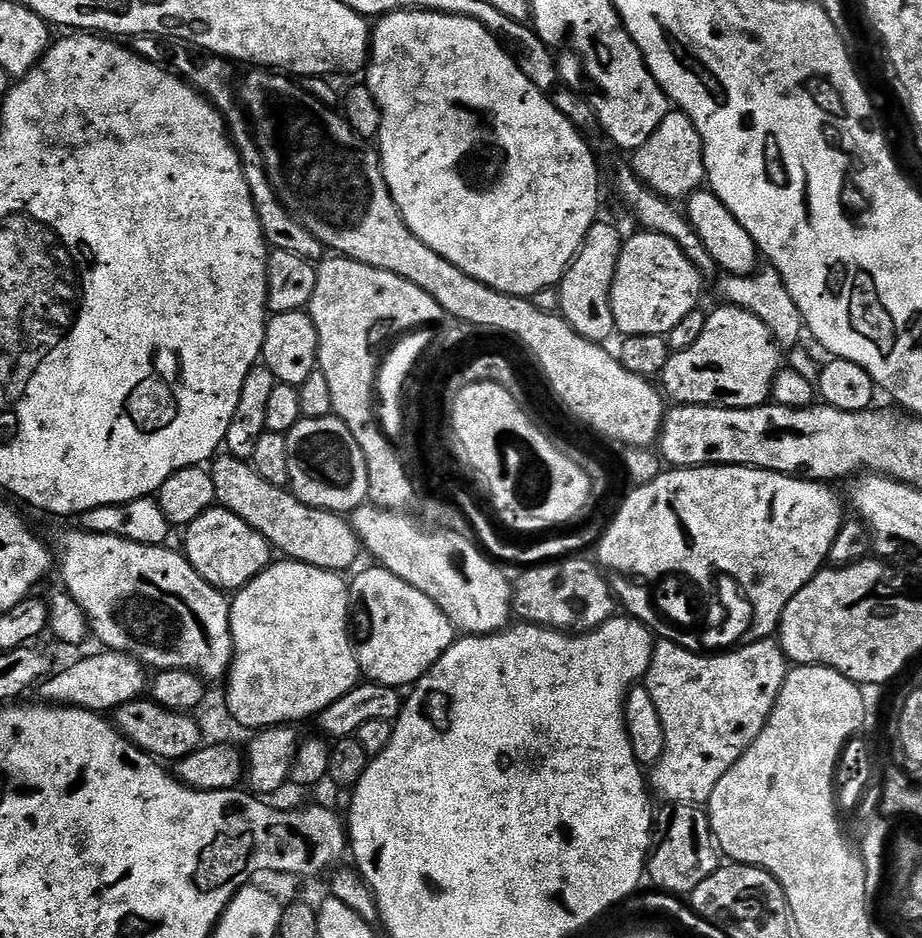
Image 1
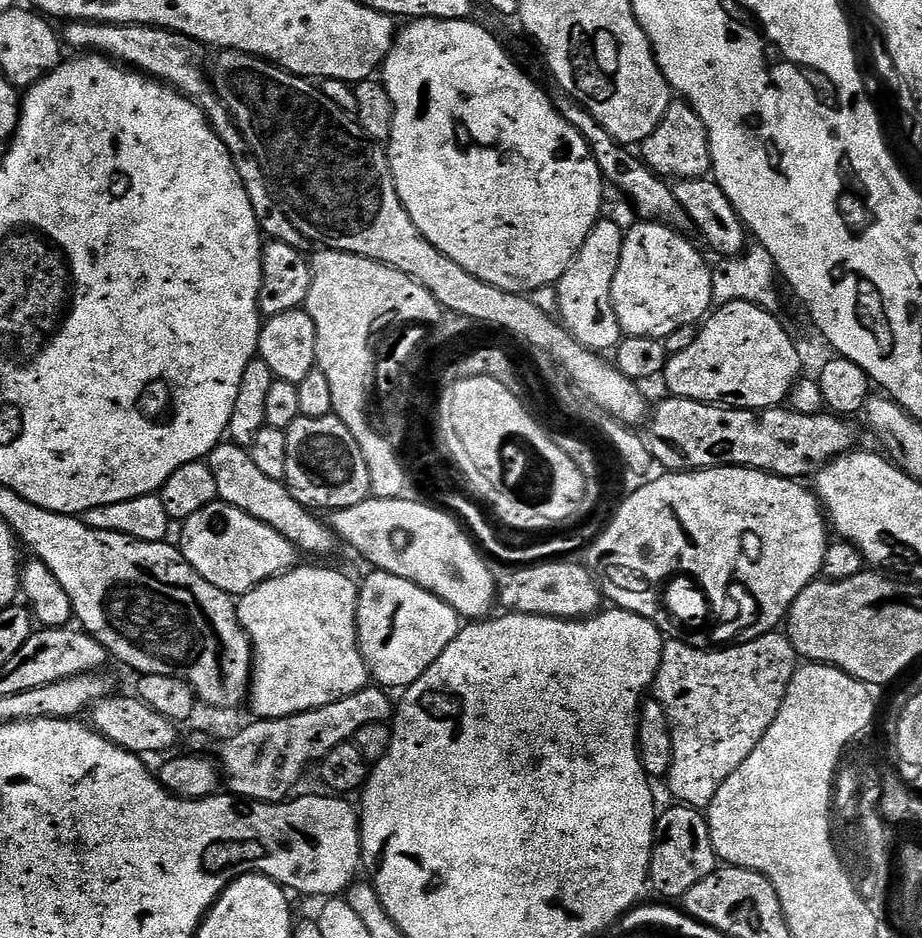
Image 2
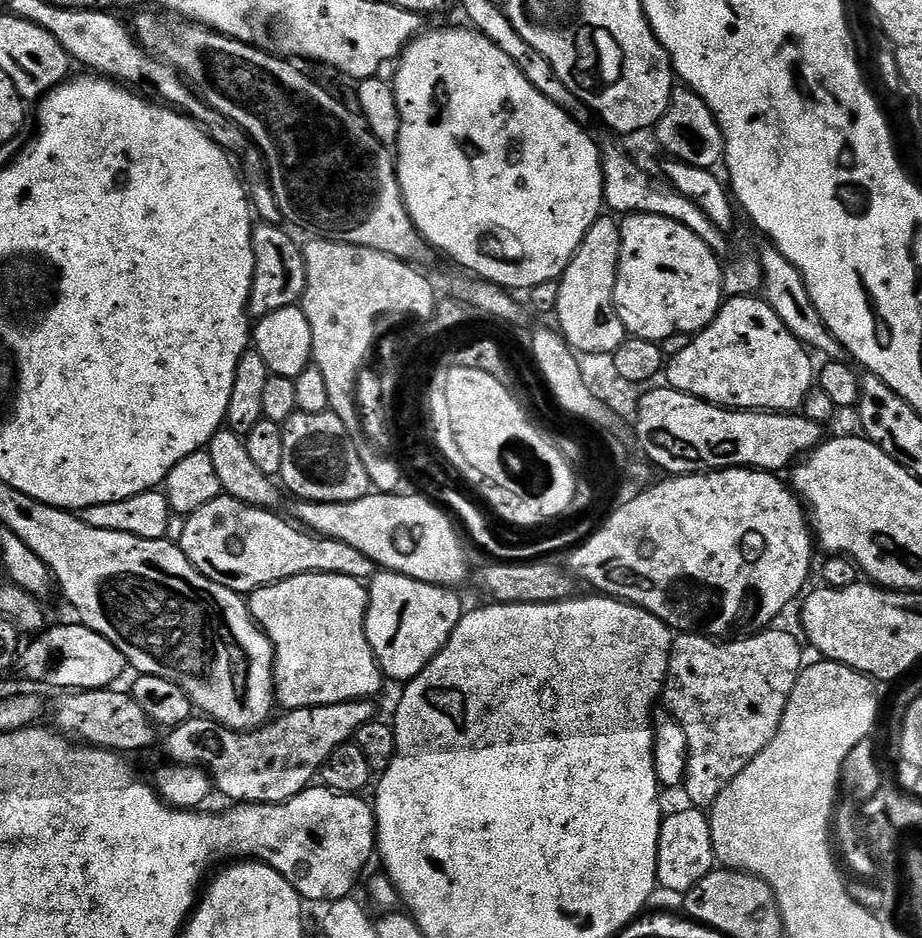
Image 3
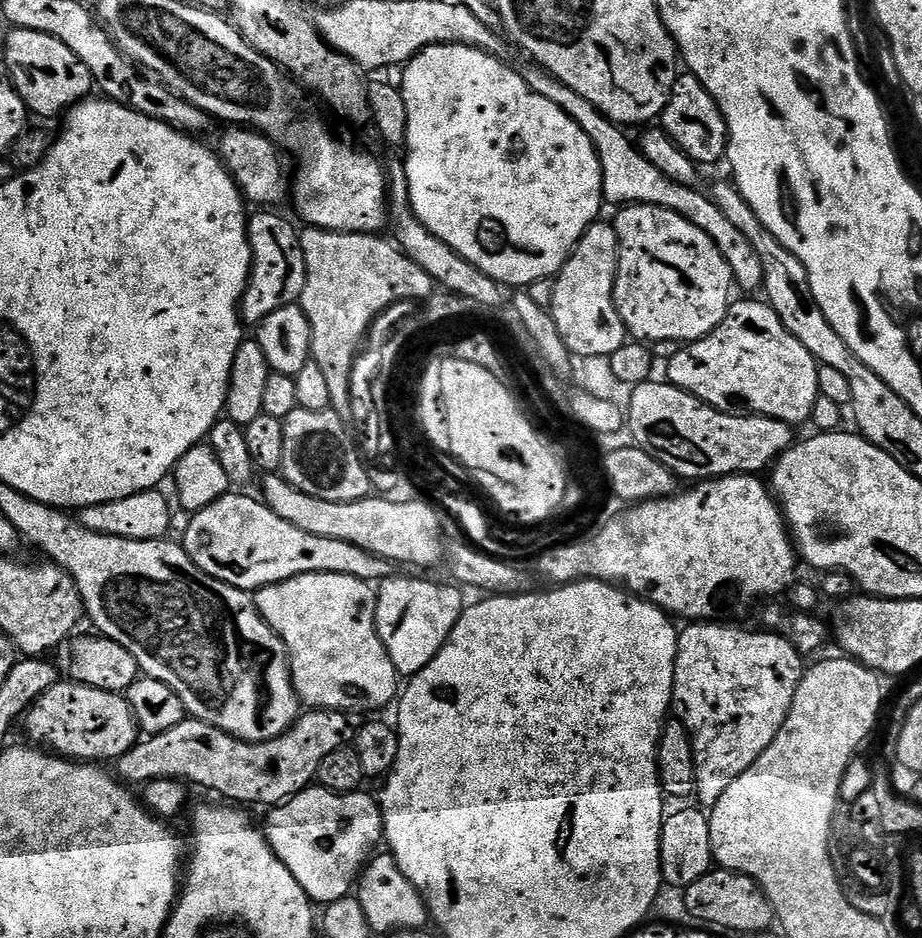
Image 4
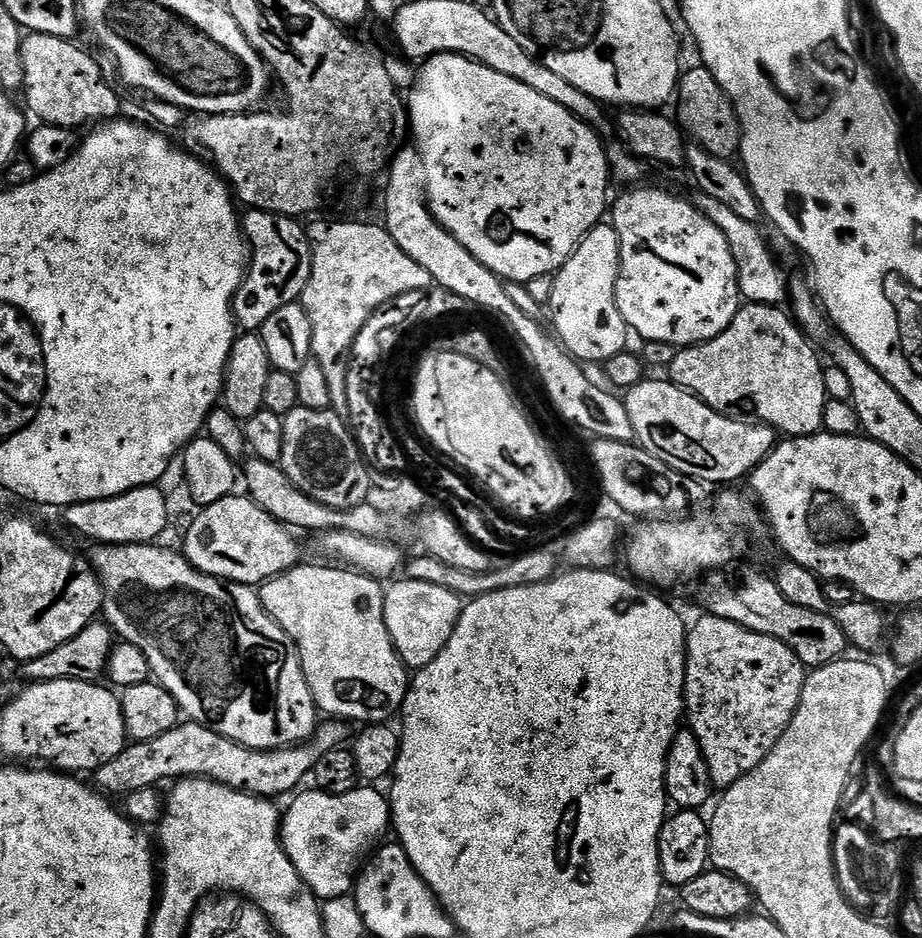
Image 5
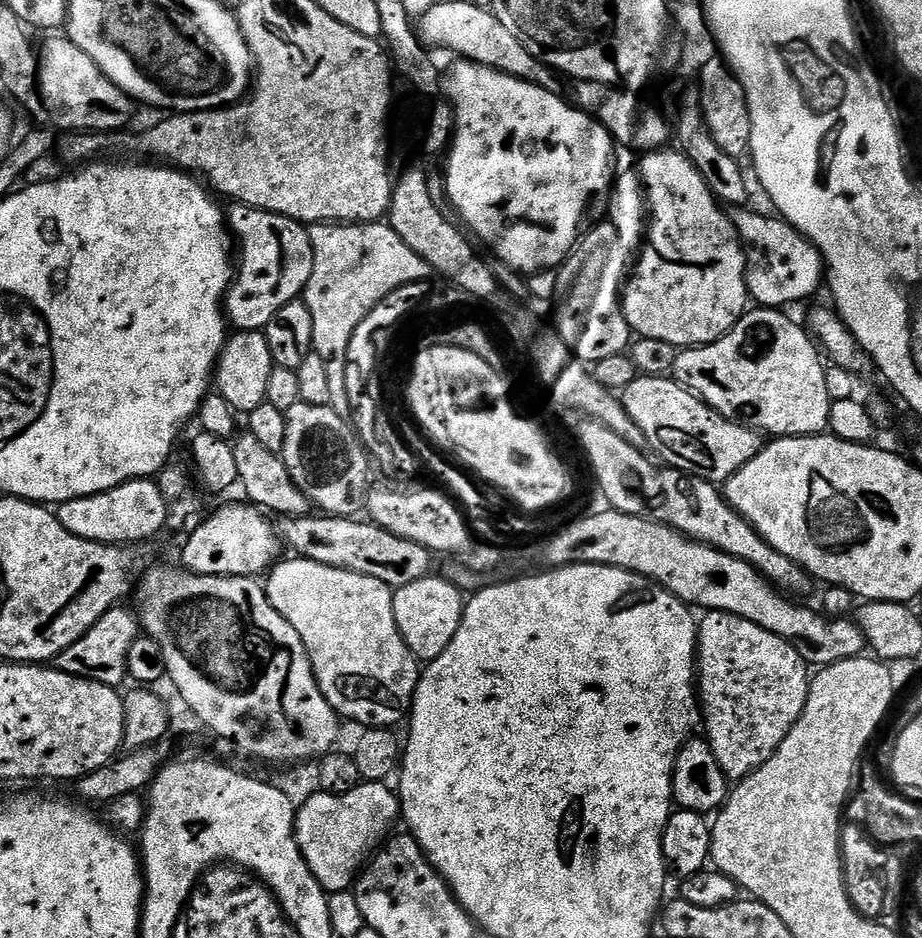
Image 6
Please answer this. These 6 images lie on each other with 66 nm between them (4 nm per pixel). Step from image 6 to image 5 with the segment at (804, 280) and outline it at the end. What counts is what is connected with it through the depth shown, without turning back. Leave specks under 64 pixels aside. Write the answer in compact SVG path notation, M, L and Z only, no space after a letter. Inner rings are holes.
M697 191L695 195L696 209L706 214L706 218L710 218L710 222L714 222L718 230L722 230L726 242L730 242L730 254L734 254L741 297L750 304L783 305L786 300L786 275L784 276L783 270L780 269L780 264L776 261L767 238L760 233L761 229L755 224L738 218L738 214L734 214L730 206L718 202L718 198L710 198L710 194L701 191Z

